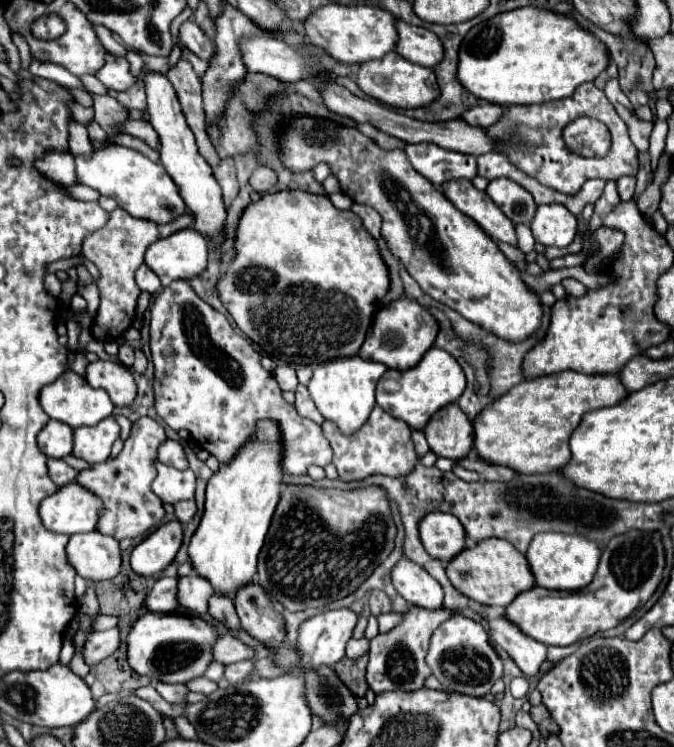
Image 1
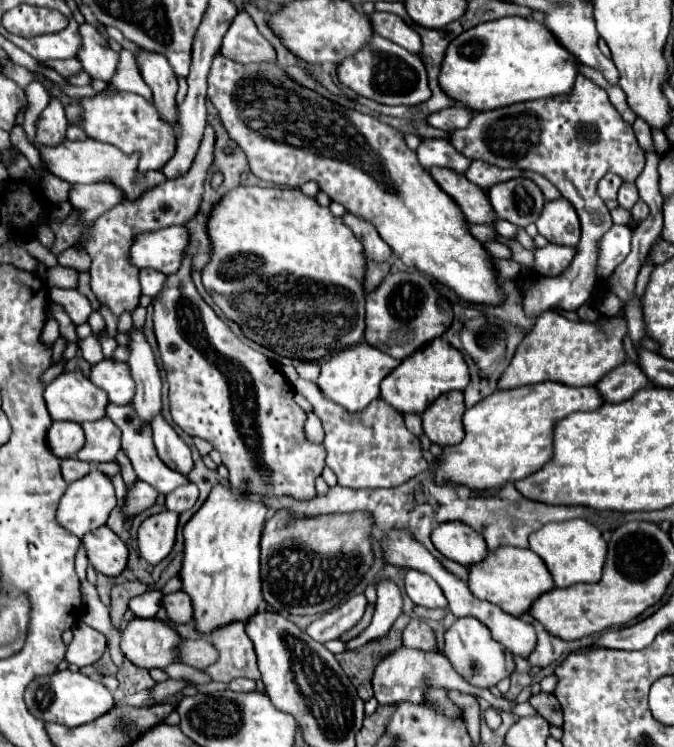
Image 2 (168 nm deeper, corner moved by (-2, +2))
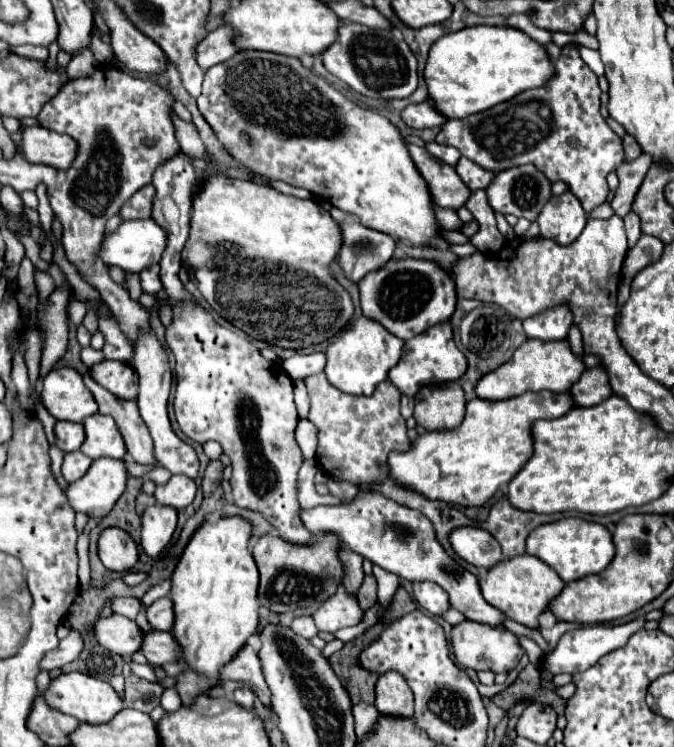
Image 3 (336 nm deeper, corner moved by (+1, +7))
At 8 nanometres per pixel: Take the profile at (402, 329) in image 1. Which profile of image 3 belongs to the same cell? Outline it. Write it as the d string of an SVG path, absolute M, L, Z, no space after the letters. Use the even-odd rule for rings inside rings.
M391 259L375 273L371 271L359 281L363 315L381 323L391 335L407 341L421 335L437 323L449 321L455 311L455 281L431 261Z

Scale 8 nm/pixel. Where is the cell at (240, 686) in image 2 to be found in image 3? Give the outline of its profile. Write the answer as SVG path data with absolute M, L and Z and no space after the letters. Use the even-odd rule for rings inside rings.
M235 689L233 699L235 699L237 703L241 703L243 707L251 707L251 705L253 705L255 695L253 695L253 691L251 691L251 689Z

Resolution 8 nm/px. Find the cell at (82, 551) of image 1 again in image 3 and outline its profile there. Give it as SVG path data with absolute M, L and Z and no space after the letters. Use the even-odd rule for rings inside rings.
M107 527L99 537L99 557L109 571L129 571L137 563L135 541L119 527Z

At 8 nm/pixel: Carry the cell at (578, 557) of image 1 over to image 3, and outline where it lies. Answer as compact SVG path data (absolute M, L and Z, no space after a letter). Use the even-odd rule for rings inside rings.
M565 517L533 529L527 539L527 553L545 561L567 583L567 581L581 579L585 575L601 573L611 563L615 555L615 547L611 541L611 533L603 525L579 517Z

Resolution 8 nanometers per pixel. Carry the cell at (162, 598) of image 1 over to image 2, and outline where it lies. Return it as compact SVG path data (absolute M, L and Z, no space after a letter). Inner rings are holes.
M148 590L142 596L136 596L130 600L128 608L134 612L136 618L154 618L160 610L162 592L160 590Z

